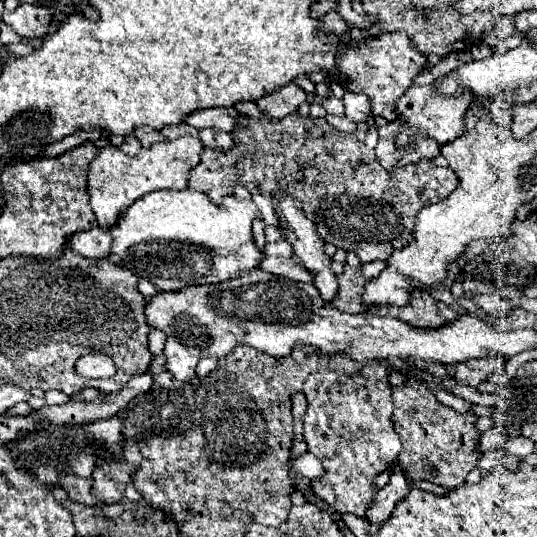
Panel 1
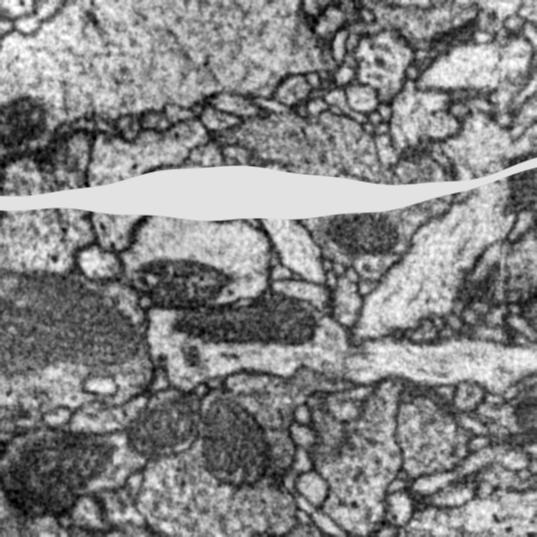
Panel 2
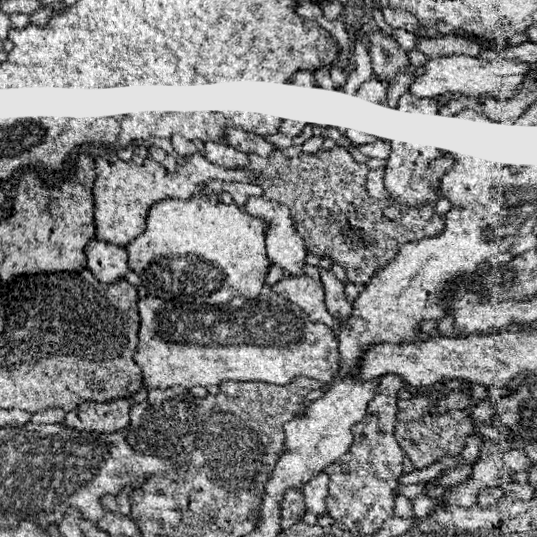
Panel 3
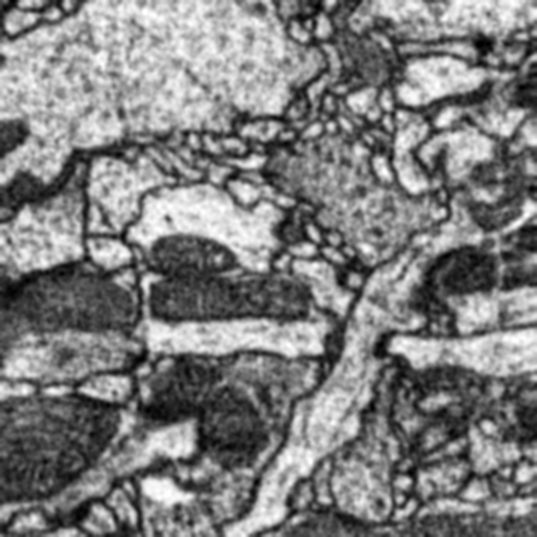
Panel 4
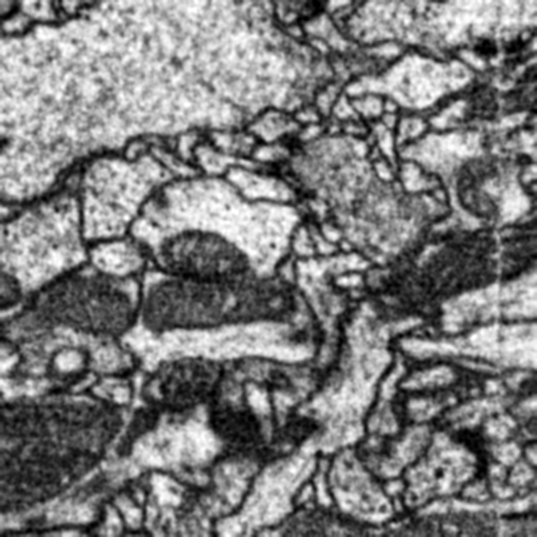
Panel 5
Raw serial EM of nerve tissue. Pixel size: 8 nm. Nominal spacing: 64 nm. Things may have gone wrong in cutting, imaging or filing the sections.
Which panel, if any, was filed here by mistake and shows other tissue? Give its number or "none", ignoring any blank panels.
none

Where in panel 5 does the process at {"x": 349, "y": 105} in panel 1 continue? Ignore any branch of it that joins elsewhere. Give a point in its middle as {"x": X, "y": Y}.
{"x": 371, "y": 108}

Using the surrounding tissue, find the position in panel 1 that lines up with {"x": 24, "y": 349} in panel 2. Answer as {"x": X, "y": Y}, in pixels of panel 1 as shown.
{"x": 22, "y": 329}

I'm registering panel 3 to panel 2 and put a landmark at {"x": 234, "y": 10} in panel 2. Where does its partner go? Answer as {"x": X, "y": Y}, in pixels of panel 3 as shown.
{"x": 230, "y": 8}

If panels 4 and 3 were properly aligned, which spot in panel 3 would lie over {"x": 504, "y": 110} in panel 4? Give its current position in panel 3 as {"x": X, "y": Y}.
{"x": 506, "y": 102}

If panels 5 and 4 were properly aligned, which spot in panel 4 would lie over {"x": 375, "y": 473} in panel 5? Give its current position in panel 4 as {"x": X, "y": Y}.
{"x": 378, "y": 473}

